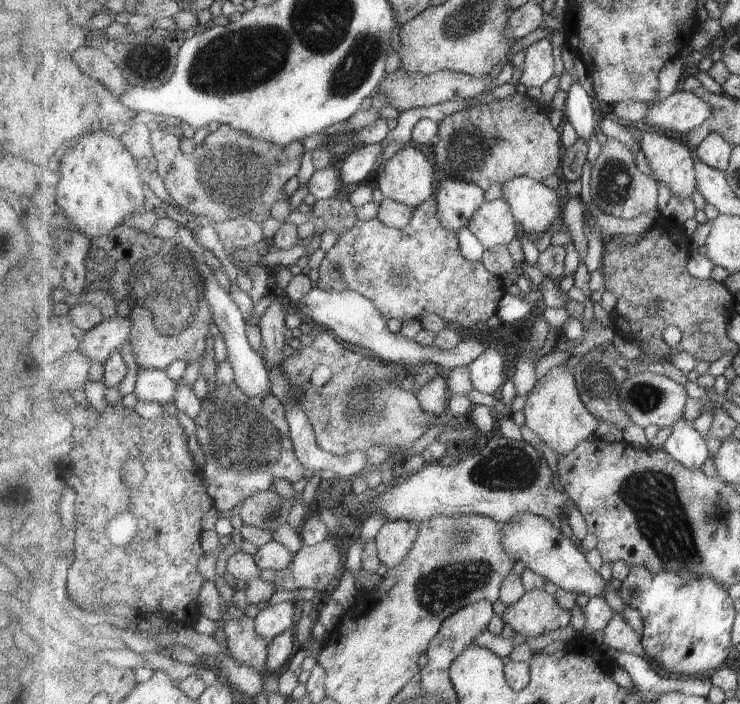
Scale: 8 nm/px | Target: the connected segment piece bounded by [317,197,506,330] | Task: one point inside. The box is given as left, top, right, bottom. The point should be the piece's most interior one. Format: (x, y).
(407, 273)

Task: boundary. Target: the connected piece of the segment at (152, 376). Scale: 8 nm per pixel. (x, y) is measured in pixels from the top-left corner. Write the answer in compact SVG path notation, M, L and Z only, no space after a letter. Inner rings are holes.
M141 367L133 392L139 400L153 401L163 405L173 402L173 396L177 396L177 390L179 390L179 383L167 374L166 369Z

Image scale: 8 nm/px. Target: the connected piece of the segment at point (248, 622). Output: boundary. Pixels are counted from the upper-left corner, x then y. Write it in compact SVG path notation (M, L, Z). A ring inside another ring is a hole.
M231 618L223 631L226 633L227 652L235 657L235 660L259 672L265 672L270 642L257 632L255 618Z

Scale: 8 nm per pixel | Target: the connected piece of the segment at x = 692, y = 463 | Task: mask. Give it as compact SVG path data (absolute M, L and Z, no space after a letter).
M682 419L673 424L672 432L662 448L693 470L703 470L707 460L713 456L707 448L707 439L697 432L693 421Z

